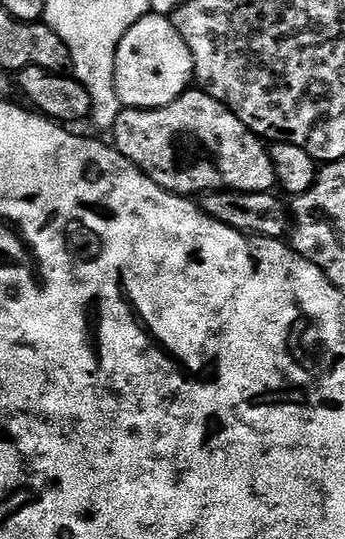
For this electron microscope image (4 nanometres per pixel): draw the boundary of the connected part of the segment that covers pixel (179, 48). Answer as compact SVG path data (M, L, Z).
M141 17L120 39L116 51L114 82L116 95L127 109L159 109L168 107L191 88L194 81L192 51L176 31L169 17Z

